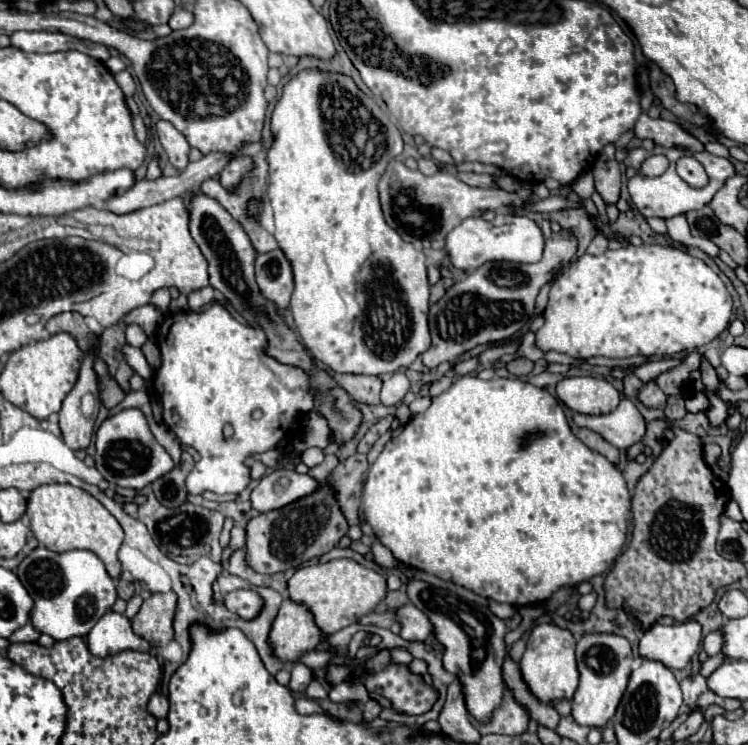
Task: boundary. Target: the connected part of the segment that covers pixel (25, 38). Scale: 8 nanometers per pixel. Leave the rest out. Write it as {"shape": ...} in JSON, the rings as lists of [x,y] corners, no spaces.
{"shape":[[[16,31],[10,35],[12,47],[34,51],[34,53],[56,53],[56,51],[80,51],[98,61],[108,61],[110,51],[106,45],[98,45],[86,39],[78,39],[64,33],[52,31]]]}

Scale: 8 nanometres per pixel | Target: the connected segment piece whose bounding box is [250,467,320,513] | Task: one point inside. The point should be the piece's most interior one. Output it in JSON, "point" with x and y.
{"point":[283,486]}

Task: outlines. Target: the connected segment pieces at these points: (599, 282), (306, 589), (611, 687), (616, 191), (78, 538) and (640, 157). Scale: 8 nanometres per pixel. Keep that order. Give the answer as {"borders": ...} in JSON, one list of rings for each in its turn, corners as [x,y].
{"borders":[[[[628,245],[598,257],[584,253],[564,269],[550,289],[544,325],[536,331],[536,345],[544,353],[558,351],[574,359],[588,359],[594,355],[610,359],[634,355],[670,357],[676,353],[690,353],[710,343],[728,327],[730,317],[732,297],[722,279],[704,261],[670,245]]],[[[334,559],[328,563],[308,565],[298,569],[288,581],[288,593],[294,601],[302,601],[310,605],[310,611],[316,617],[316,625],[324,631],[324,635],[332,635],[356,621],[364,615],[372,613],[378,603],[386,597],[386,577],[352,561],[352,559]]],[[[588,633],[576,645],[576,661],[580,683],[572,697],[572,719],[576,725],[602,727],[612,719],[632,671],[632,647],[630,641],[614,633]]],[[[610,159],[606,163],[600,163],[592,169],[594,181],[596,181],[596,191],[602,195],[606,203],[616,203],[620,195],[620,169],[618,161]]],[[[68,483],[40,485],[30,491],[26,515],[30,519],[30,529],[38,539],[38,543],[58,553],[70,549],[88,549],[96,553],[104,561],[106,571],[114,579],[118,579],[122,571],[118,561],[118,549],[124,541],[124,531],[118,525],[118,521],[110,517],[108,509],[100,501],[96,501],[88,491],[80,487],[72,487]]],[[[630,149],[630,151],[626,153],[626,159],[624,159],[624,163],[626,163],[628,167],[640,169],[642,161],[644,161],[648,155],[650,155],[650,153],[648,153],[648,151],[644,151],[644,149]]]]}

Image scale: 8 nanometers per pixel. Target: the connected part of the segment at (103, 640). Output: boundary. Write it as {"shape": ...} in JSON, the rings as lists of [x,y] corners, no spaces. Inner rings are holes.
{"shape":[[[108,611],[88,633],[88,649],[96,657],[110,657],[120,651],[150,651],[150,643],[132,631],[130,621],[114,611]]]}

